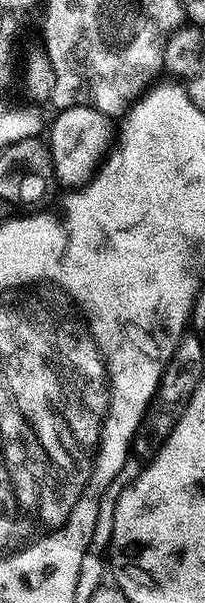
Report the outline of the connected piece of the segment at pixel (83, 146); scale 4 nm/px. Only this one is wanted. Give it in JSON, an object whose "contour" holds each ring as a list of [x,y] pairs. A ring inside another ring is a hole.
{"contour":[[[72,106],[66,110],[57,110],[54,113],[53,127],[49,130],[47,145],[49,154],[53,158],[53,172],[58,183],[62,182],[65,188],[84,186],[97,173],[103,159],[110,153],[111,143],[115,138],[115,130],[109,127],[110,115],[99,112],[93,106]]]}

